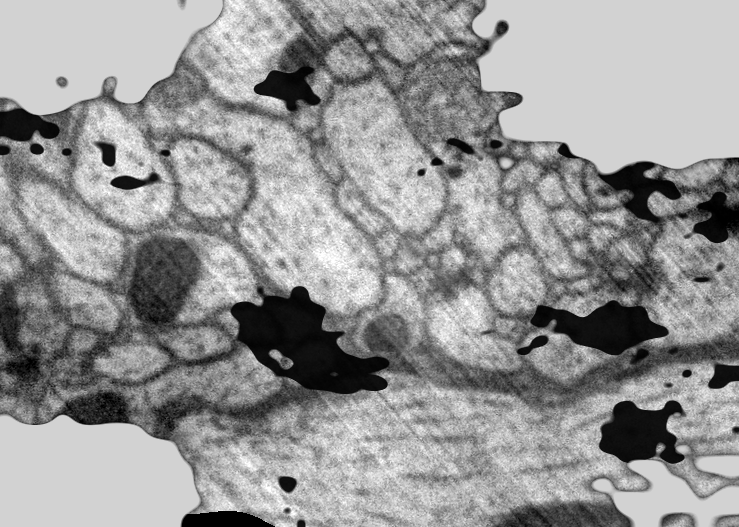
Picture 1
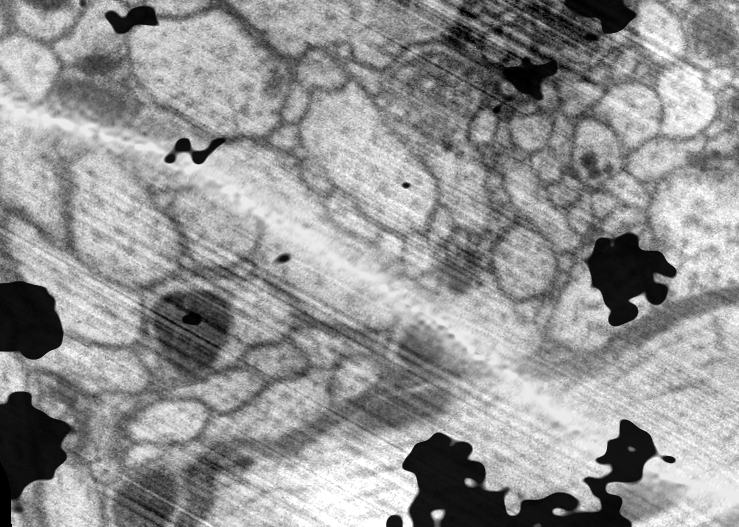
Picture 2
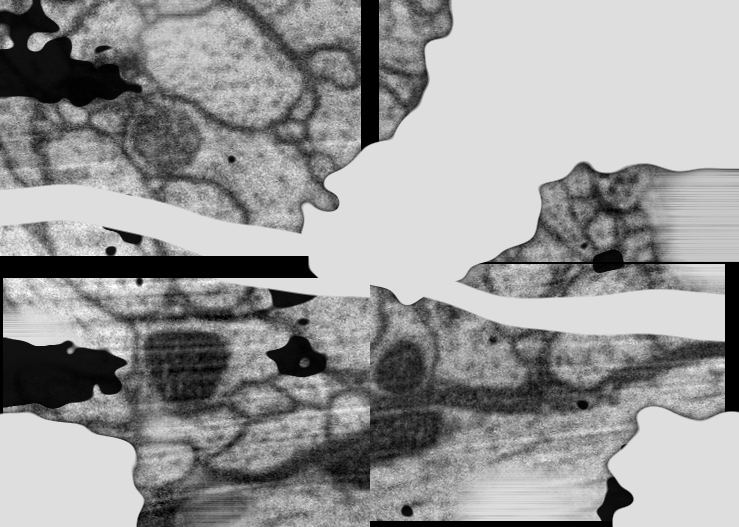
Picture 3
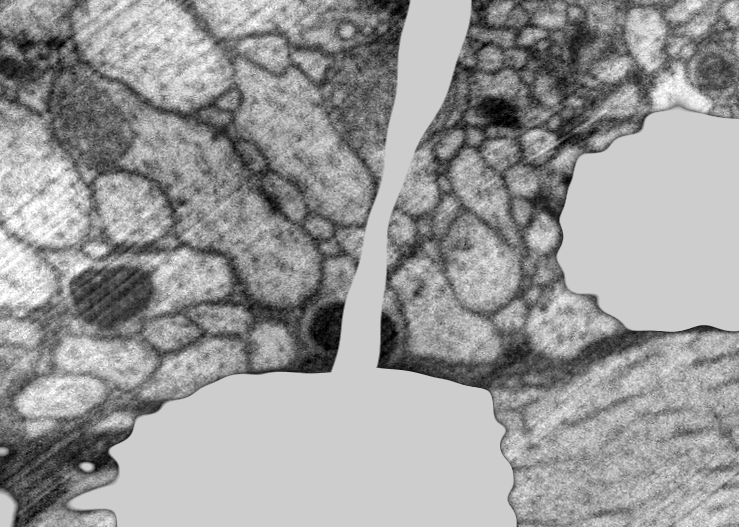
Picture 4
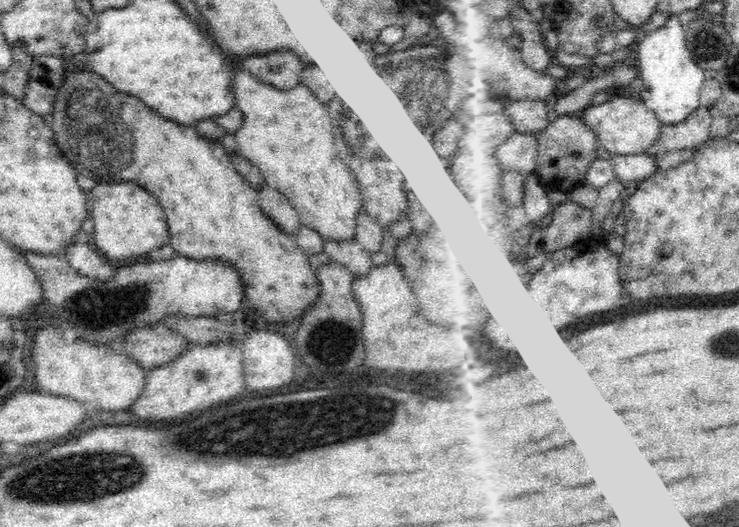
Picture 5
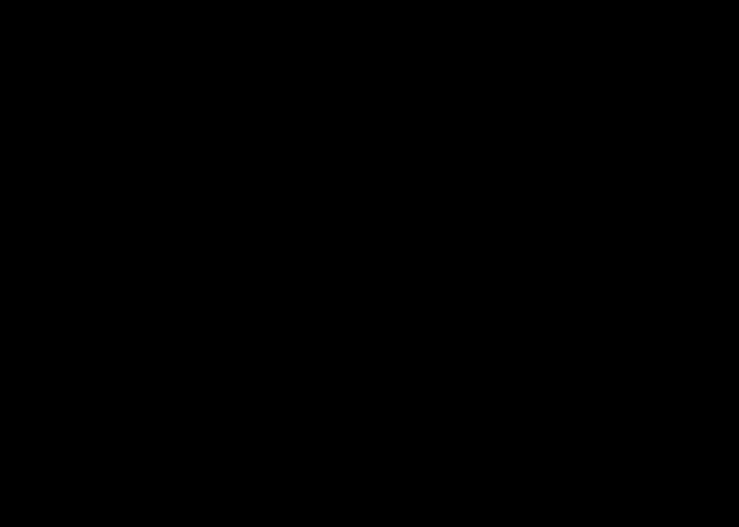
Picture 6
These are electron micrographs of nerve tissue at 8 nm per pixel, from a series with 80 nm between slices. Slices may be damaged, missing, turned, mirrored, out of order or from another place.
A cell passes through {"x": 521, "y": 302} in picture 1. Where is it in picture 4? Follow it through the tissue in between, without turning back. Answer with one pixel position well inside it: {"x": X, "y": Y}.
{"x": 482, "y": 270}

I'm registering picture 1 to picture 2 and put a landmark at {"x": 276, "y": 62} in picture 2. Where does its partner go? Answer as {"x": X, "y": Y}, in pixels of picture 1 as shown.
{"x": 304, "y": 35}

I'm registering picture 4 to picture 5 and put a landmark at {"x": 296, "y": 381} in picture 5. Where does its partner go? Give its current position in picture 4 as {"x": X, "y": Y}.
{"x": 299, "y": 358}

